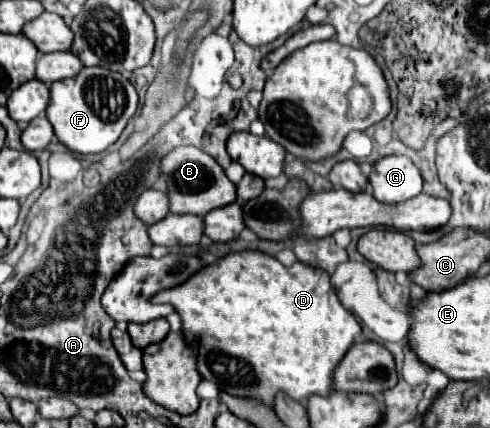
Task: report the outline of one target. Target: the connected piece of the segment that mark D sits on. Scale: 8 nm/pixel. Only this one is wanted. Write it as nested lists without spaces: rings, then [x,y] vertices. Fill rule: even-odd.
[[[242,251],[222,257],[218,263],[204,267],[184,285],[160,291],[152,303],[172,303],[182,317],[184,335],[192,341],[200,337],[198,371],[204,379],[216,383],[224,393],[244,399],[260,399],[270,409],[278,391],[298,403],[310,395],[328,395],[334,385],[334,369],[362,333],[356,317],[344,309],[330,287],[326,271],[296,261],[284,267],[274,257],[260,251]]]

